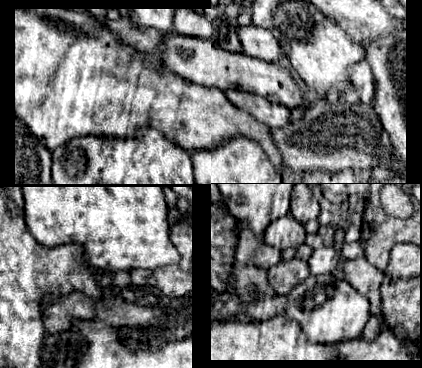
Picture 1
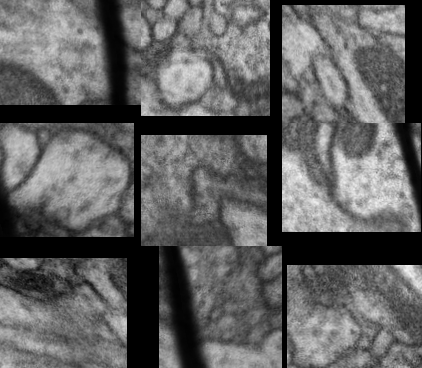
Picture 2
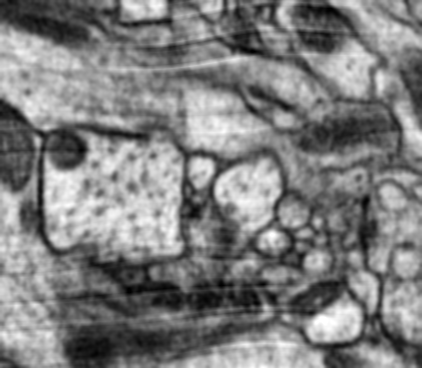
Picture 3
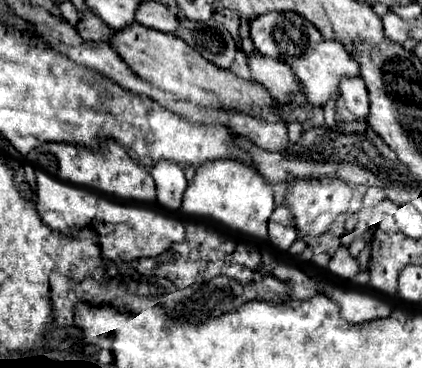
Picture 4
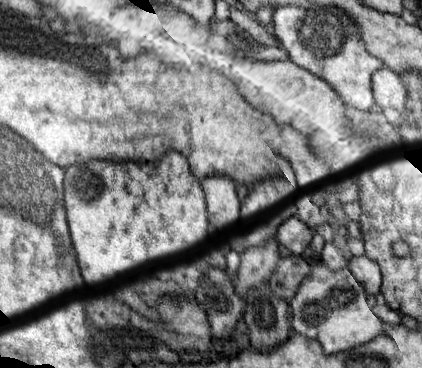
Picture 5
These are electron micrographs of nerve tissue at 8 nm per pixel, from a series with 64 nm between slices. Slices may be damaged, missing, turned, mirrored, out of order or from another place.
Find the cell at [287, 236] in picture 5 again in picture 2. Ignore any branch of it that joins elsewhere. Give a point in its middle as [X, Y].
[105, 231]

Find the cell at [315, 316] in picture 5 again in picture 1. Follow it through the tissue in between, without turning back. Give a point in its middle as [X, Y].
[330, 312]

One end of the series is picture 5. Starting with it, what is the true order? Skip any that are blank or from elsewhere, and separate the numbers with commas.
5, 3, 1, 4, 2

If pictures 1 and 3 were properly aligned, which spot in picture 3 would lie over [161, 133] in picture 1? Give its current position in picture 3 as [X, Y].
[164, 134]

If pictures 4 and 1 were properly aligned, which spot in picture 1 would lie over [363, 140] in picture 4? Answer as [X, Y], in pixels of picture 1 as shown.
[363, 122]

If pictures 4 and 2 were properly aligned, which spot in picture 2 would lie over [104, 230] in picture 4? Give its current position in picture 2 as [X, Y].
[413, 224]

